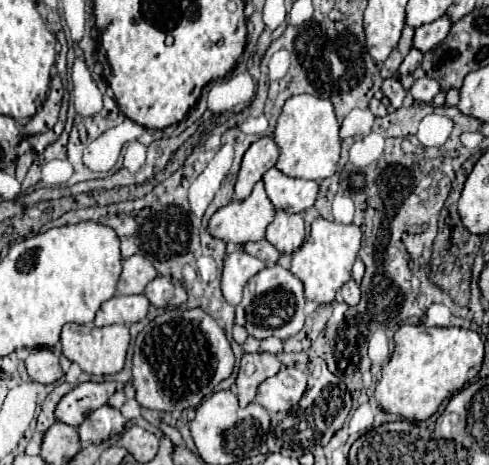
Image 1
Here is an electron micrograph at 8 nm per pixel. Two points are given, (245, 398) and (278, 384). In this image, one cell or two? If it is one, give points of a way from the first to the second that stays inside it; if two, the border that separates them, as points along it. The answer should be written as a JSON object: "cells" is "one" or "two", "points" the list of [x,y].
{"cells":"two","points":[[254,401],[258,386],[267,377],[277,374],[284,363]]}

